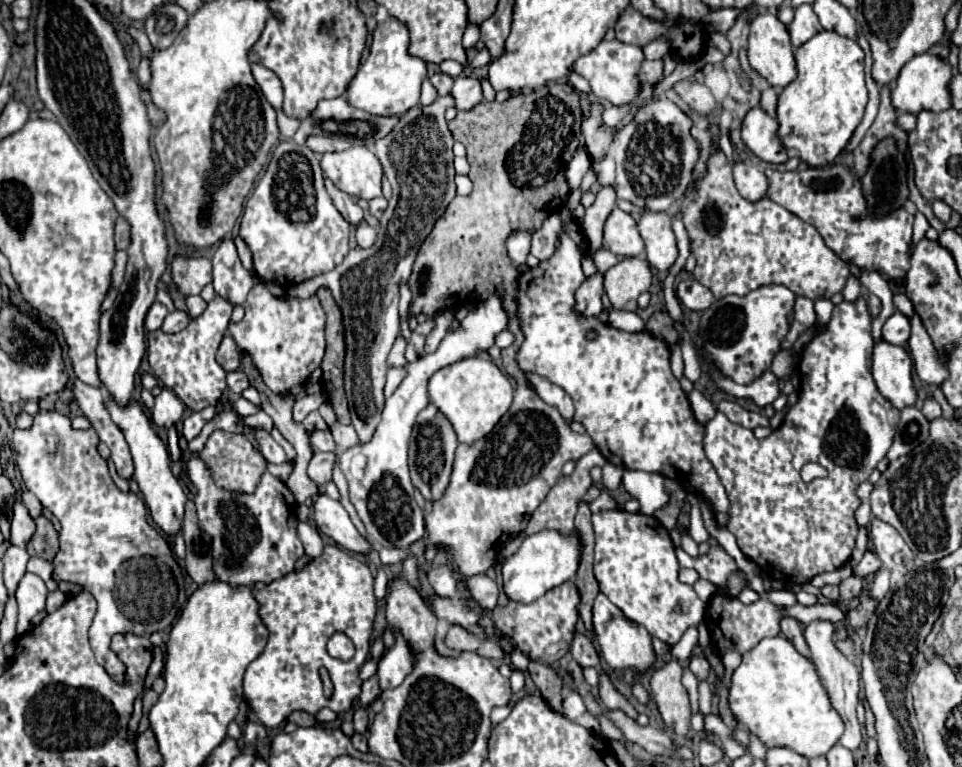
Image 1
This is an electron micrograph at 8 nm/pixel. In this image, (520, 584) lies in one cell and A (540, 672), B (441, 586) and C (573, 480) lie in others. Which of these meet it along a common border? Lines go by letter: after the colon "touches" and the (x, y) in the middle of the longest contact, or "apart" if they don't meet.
A: apart
B: apart
C: touches (551, 529)

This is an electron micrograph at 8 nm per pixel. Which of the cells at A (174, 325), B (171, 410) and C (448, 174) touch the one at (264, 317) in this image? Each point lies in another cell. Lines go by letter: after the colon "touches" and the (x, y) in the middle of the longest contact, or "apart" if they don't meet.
A: apart
B: apart
C: touches (300, 297)

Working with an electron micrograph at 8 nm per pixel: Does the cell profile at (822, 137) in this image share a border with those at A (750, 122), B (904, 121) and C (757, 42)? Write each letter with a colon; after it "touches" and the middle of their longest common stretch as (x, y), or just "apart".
A: touches (777, 136)
B: apart
C: touches (795, 69)

